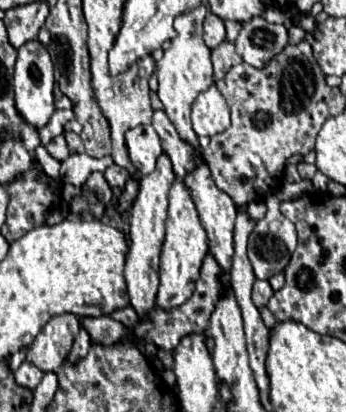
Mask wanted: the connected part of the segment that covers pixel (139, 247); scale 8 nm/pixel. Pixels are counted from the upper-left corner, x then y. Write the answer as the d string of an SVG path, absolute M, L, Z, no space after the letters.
M160 154L156 170L148 176L142 176L138 182L138 196L132 202L130 210L130 252L126 258L126 284L130 294L130 304L136 308L138 316L146 316L156 310L156 290L158 290L158 258L164 242L164 222L168 210L168 190L174 184L176 174L172 172L172 162L168 154Z

